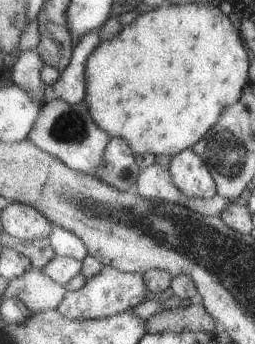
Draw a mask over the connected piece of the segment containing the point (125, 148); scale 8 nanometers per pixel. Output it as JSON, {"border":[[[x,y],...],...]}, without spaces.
{"border":[[[116,137],[108,145],[104,165],[96,171],[95,177],[114,185],[119,191],[135,192],[142,174],[139,160],[128,141]]]}

